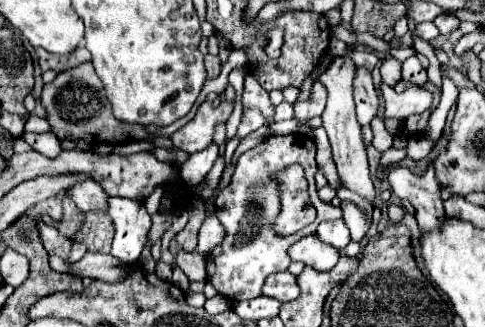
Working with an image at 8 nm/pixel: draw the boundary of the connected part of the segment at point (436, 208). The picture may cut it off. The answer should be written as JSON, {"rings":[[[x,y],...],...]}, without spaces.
{"rings":[[[428,162],[424,176],[412,174],[406,166],[392,164],[386,168],[386,178],[392,192],[402,200],[410,200],[410,204],[416,208],[420,230],[438,228],[438,222],[444,216],[444,206],[438,196],[440,186],[436,182],[434,162]]]}

